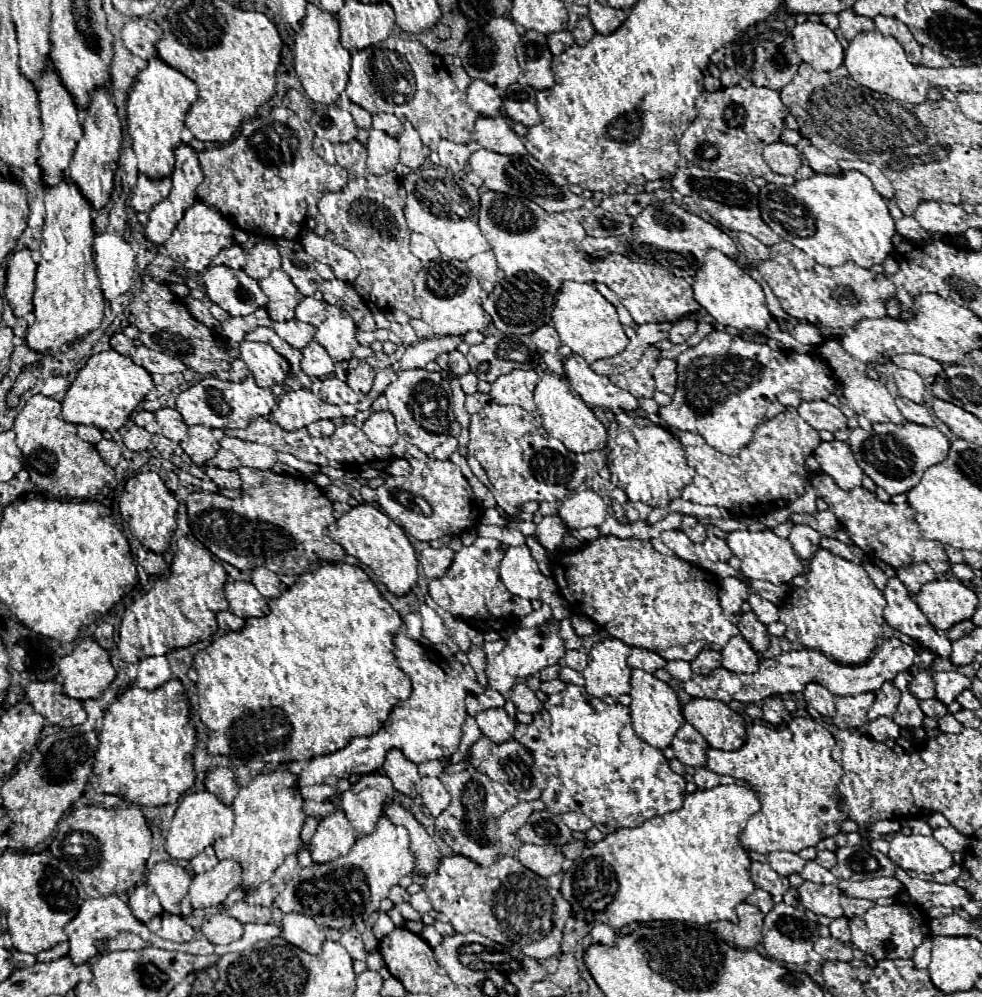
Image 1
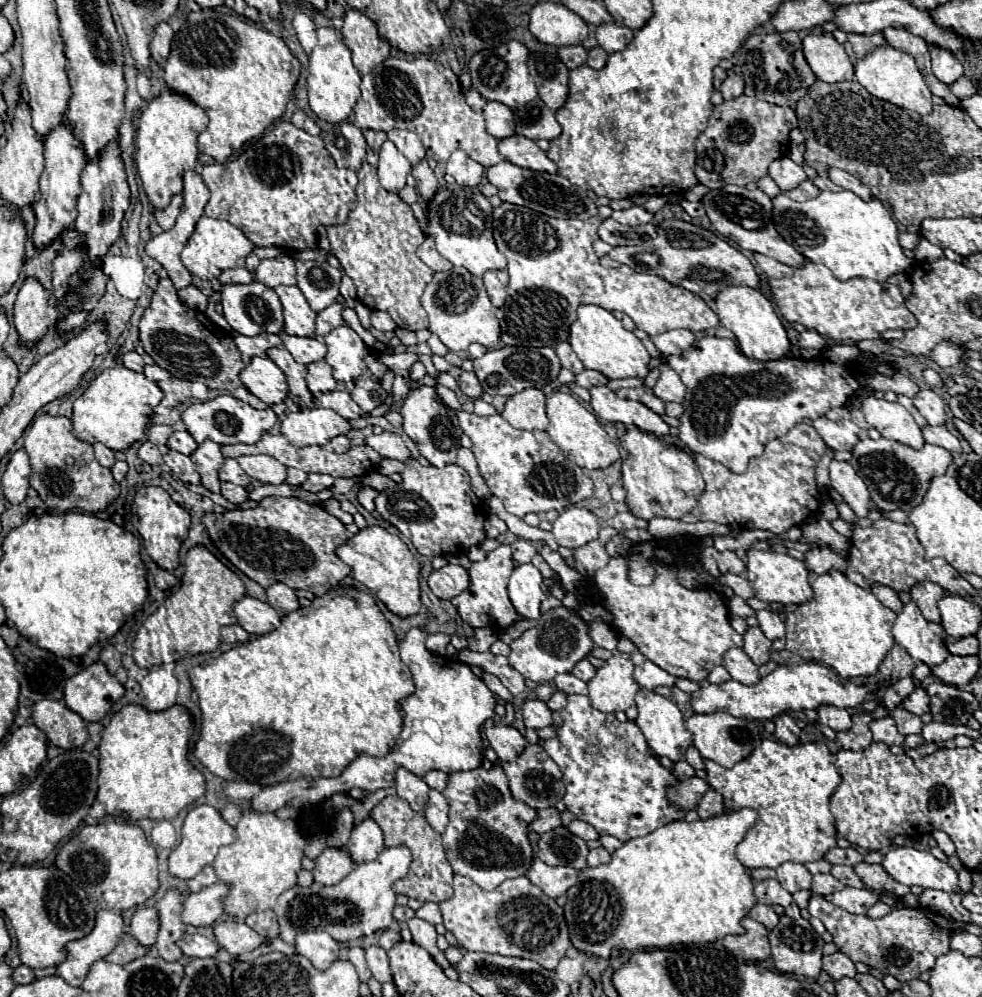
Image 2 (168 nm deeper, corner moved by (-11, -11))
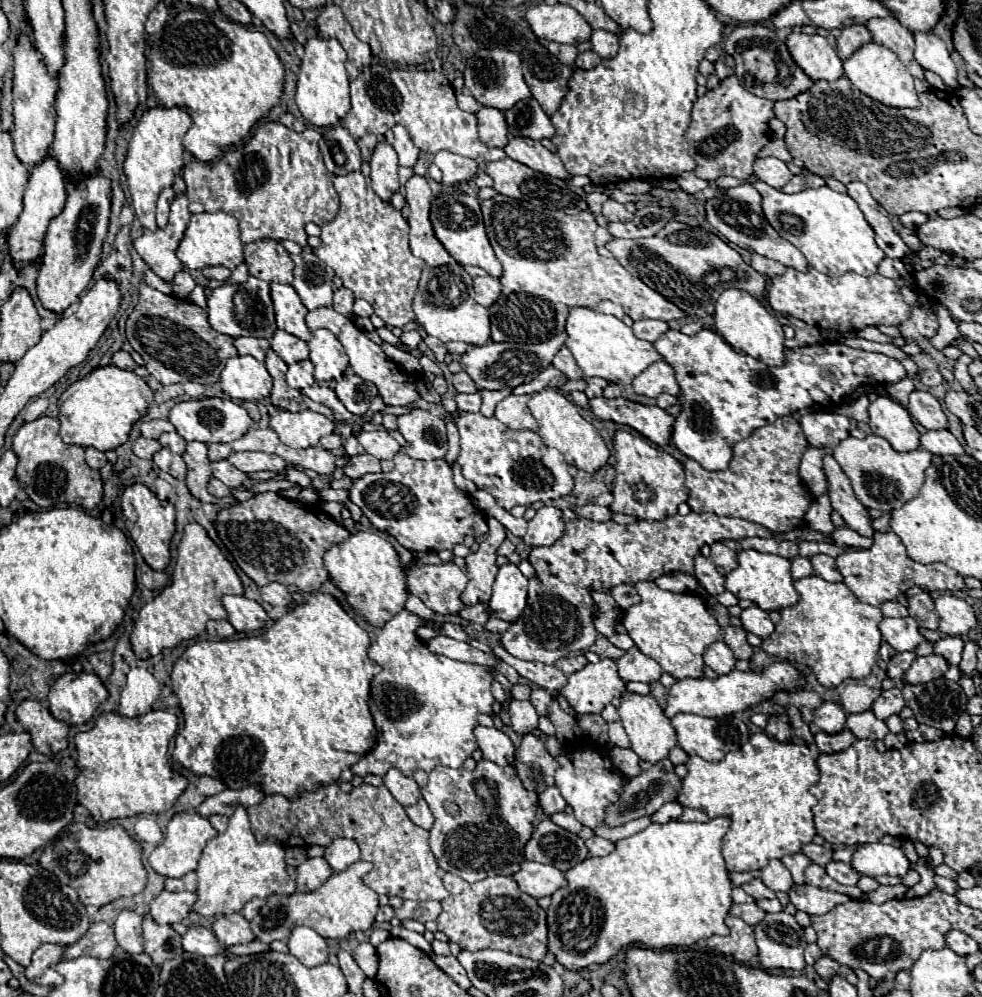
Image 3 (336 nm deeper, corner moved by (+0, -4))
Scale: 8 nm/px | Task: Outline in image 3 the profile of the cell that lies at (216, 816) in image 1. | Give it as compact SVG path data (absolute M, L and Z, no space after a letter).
M178 812L172 816L172 820L168 822L168 828L166 828L166 838L162 844L156 846L156 850L150 854L150 866L162 874L162 876L170 876L170 878L180 878L184 876L186 872L192 872L196 870L196 864L198 864L198 858L202 854L202 848L206 846L206 842L210 838L214 838L218 832L214 830L214 826L210 824L208 818L200 816L198 812Z

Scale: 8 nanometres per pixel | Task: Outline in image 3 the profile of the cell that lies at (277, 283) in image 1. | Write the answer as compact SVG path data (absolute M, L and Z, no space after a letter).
M270 284L270 294L274 300L274 312L276 312L276 324L280 330L286 330L302 340L308 342L312 332L308 330L304 316L306 316L306 306L300 302L300 296L290 284Z

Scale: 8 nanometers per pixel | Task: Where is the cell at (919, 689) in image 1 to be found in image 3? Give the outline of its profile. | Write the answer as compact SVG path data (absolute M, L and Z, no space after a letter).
M890 688L890 690L882 690L880 698L874 702L872 712L876 714L876 718L886 720L892 714L900 714L900 710L906 706L902 690L900 688Z

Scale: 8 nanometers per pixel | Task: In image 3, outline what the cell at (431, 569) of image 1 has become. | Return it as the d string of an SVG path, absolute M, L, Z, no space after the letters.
M442 562L438 566L414 566L408 568L406 566L406 582L408 582L408 590L412 594L416 594L428 608L432 608L438 614L458 614L464 604L460 602L460 594L466 588L466 574L454 564L454 562Z

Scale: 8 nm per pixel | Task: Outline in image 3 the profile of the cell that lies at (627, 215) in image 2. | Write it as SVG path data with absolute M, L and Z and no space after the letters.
M606 200L604 202L604 208L602 208L602 214L608 218L608 220L620 220L620 222L626 222L626 220L632 220L634 214L630 214L624 204L618 204L616 200Z

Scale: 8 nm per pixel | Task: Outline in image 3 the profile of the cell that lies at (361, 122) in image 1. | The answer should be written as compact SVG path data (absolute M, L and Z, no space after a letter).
M368 134L368 136L364 136L364 138L358 140L358 146L360 146L360 150L362 150L362 160L366 160L366 162L370 160L376 142L378 142L378 138L376 138L374 134Z

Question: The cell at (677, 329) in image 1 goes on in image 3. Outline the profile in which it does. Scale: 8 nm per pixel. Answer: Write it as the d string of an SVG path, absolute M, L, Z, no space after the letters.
M638 320L638 322L634 322L632 330L634 330L636 338L654 344L654 342L656 342L664 332L668 332L670 328L668 328L668 324L662 322L662 320Z

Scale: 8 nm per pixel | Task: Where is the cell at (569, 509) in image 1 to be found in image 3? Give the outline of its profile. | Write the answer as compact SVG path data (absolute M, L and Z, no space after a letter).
M544 506L528 522L528 532L524 534L522 540L528 546L552 546L564 534L566 522L562 518L562 510L556 506Z

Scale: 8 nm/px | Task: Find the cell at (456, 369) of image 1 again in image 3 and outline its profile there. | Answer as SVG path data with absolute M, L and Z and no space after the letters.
M462 370L462 372L458 372L458 374L454 374L452 376L452 384L454 384L454 388L458 390L458 392L476 392L478 388L476 388L476 384L472 382L472 378Z

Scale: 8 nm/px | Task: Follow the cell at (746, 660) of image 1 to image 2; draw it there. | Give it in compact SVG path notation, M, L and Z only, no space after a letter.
M729 649L723 655L723 667L729 671L729 675L743 683L743 685L753 685L759 681L759 673L757 673L757 665L747 657L747 653L743 653L743 649Z

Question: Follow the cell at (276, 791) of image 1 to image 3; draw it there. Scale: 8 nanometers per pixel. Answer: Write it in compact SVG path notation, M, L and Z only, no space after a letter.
M238 806L230 816L228 828L224 834L212 838L198 862L198 900L194 912L202 916L228 916L240 912L246 902L252 898L266 898L270 894L292 894L296 886L288 880L284 846L276 840L258 842L250 830L248 812L244 806Z

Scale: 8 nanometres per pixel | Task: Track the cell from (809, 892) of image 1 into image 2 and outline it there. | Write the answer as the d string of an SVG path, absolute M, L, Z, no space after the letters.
M819 895L809 899L809 913L819 917L825 929L833 935L833 943L841 953L845 953L853 963L861 961L883 975L893 975L899 981L913 981L923 971L933 969L935 959L943 953L949 953L951 935L961 931L963 923L953 917L937 915L929 909L893 909L889 915L881 919L871 919L867 915L847 913L833 903L825 901Z

